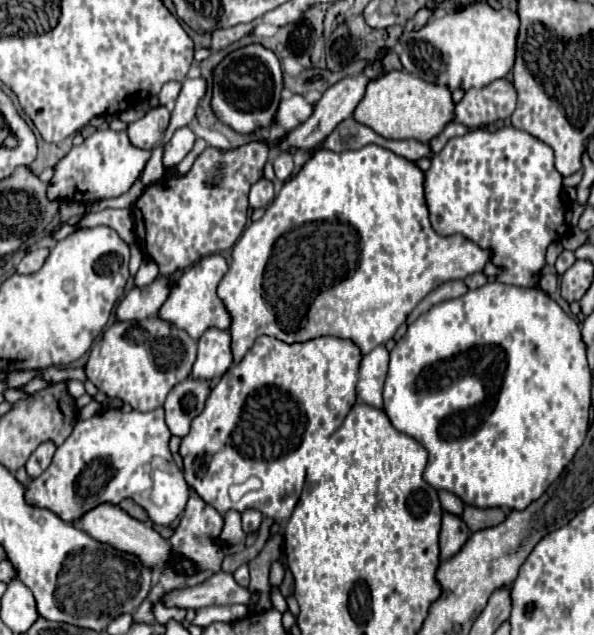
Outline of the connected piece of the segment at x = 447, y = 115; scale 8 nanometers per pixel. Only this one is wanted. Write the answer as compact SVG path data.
M391 70L367 84L367 92L357 104L353 118L387 140L413 138L429 144L447 124L455 122L455 102L447 86L419 80L419 76L411 76L405 70Z

